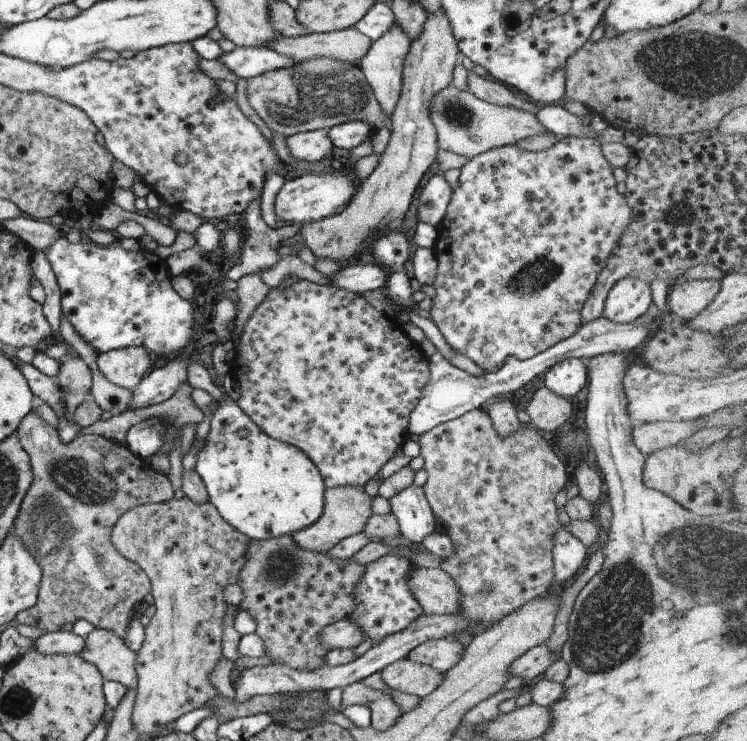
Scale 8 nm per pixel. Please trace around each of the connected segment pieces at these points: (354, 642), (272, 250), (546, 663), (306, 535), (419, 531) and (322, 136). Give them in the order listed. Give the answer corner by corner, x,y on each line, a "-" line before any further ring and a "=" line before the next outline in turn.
349,619
330,624
320,632
320,642
328,651
334,650
334,648
353,649
364,640
364,632
358,628
358,624
350,622
=
256,198
242,214
242,219
246,221
246,239
239,262
227,272
230,280
240,280
247,274
258,275
262,270
268,270
276,262
280,262
282,256
278,254
278,248
297,236
304,224
296,222
279,225
275,232
262,218
260,200
261,198
=
544,642
527,650
526,654
520,656
518,660
514,660
514,664
510,664
508,672
510,672
510,677
518,676
523,681
532,680
538,676
542,677
545,670
560,659
560,655
561,651
552,651
547,642
=
336,486
328,488
325,492
325,505
320,518
314,524
295,532
292,535
292,540
302,550
320,553
327,552
347,536
363,532
372,514
372,500
374,498
369,496
362,487
=
412,483
406,490
392,496
388,502
400,524
402,536
415,546
421,545
426,536
438,530
438,522
422,486
=
316,129
287,136
286,146
288,146
290,156
294,156
296,160
310,162
327,158
334,147
332,138
328,134
330,134
328,129

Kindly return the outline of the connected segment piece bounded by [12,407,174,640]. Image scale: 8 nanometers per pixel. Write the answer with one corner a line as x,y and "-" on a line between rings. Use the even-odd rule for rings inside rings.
35,407
20,421
16,434
18,435
22,448
29,454
30,464
32,466
33,481
22,500
21,507
19,508
18,516
13,524
12,532
24,542
24,548
33,553
42,569
41,583
39,584
39,595
37,596
37,602
33,607
23,610
16,615
15,620
20,624
26,624
28,626
34,626
40,630
45,630
47,633
57,630
62,630
62,627
66,623
74,624
77,620
84,618
88,622
94,624
95,628
111,630
120,636
122,640
126,638
126,630
130,626
130,621
133,619
136,611
135,605
143,602
146,598
146,594
151,592
151,582
148,575
132,560
124,558
112,544
110,536
112,536
112,528
122,514
126,514
128,510
136,508
140,505
147,505
152,503
163,503
174,498
174,490
172,490
172,484
168,479
168,475
159,473
150,467
144,459
139,459
132,454
130,448
126,446
126,443
120,444
120,442
114,442
113,440
106,440
104,436
96,435
83,435
77,436
70,442
62,442
58,431
50,426
48,422
45,422
36,414

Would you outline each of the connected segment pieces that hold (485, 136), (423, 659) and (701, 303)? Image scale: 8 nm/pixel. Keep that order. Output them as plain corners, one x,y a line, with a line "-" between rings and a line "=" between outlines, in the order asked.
453,83
446,86
444,90
440,90
438,94
434,94
431,104
431,119
434,128
436,128
439,148
446,150
446,152
454,152
454,154
466,156
468,159
501,147
502,145
514,145
518,140
530,138
530,136
548,134
548,130
538,122
538,118
532,112
518,110
514,106
498,106
487,103
476,98
469,90
458,90
=
432,639
413,648
407,658
444,673
460,662
465,647
465,643
454,642
452,639
=
678,280
669,289
667,304
670,310
686,322
696,318
720,290
721,280

